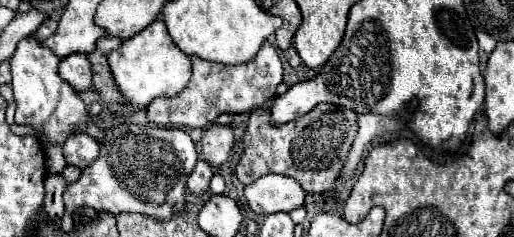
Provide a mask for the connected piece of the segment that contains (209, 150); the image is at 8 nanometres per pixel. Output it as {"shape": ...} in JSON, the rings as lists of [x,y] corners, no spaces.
{"shape":[[[213,124],[203,132],[203,138],[201,138],[201,150],[203,150],[205,162],[219,168],[229,158],[233,144],[235,144],[233,130],[229,126]]]}

